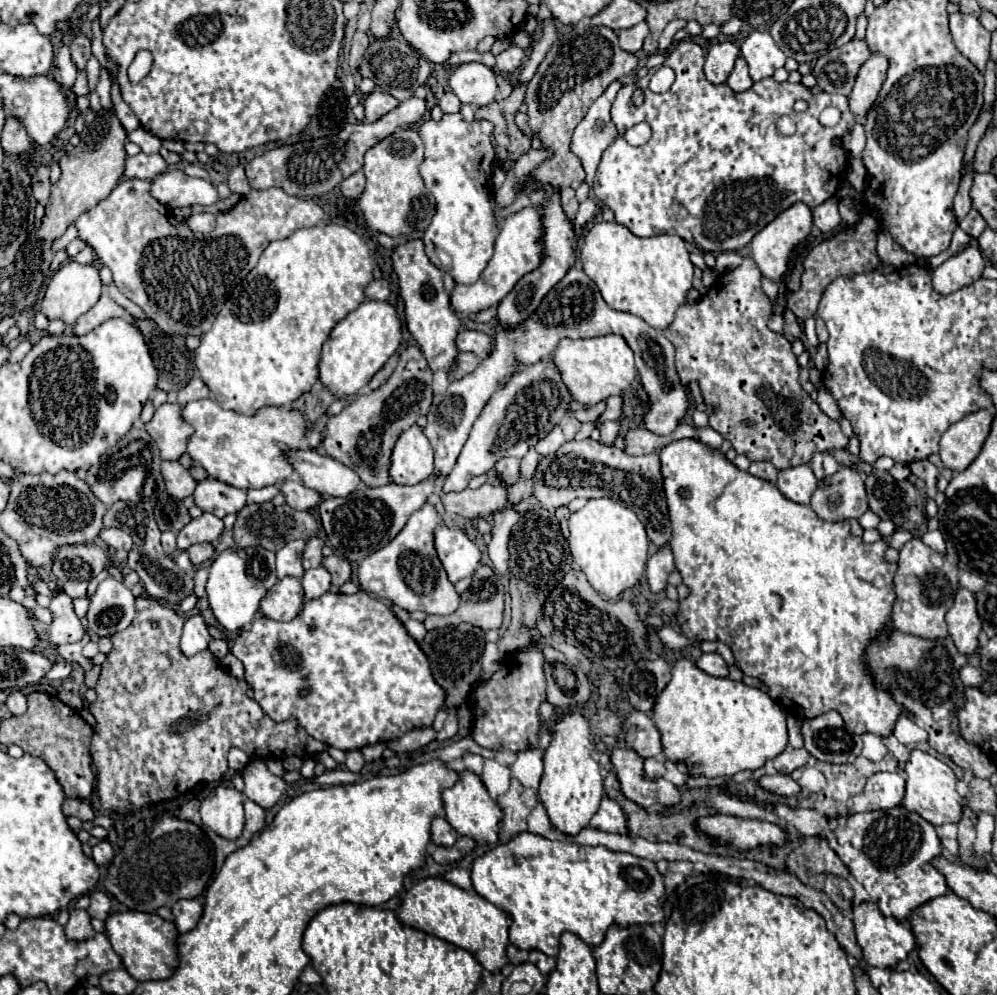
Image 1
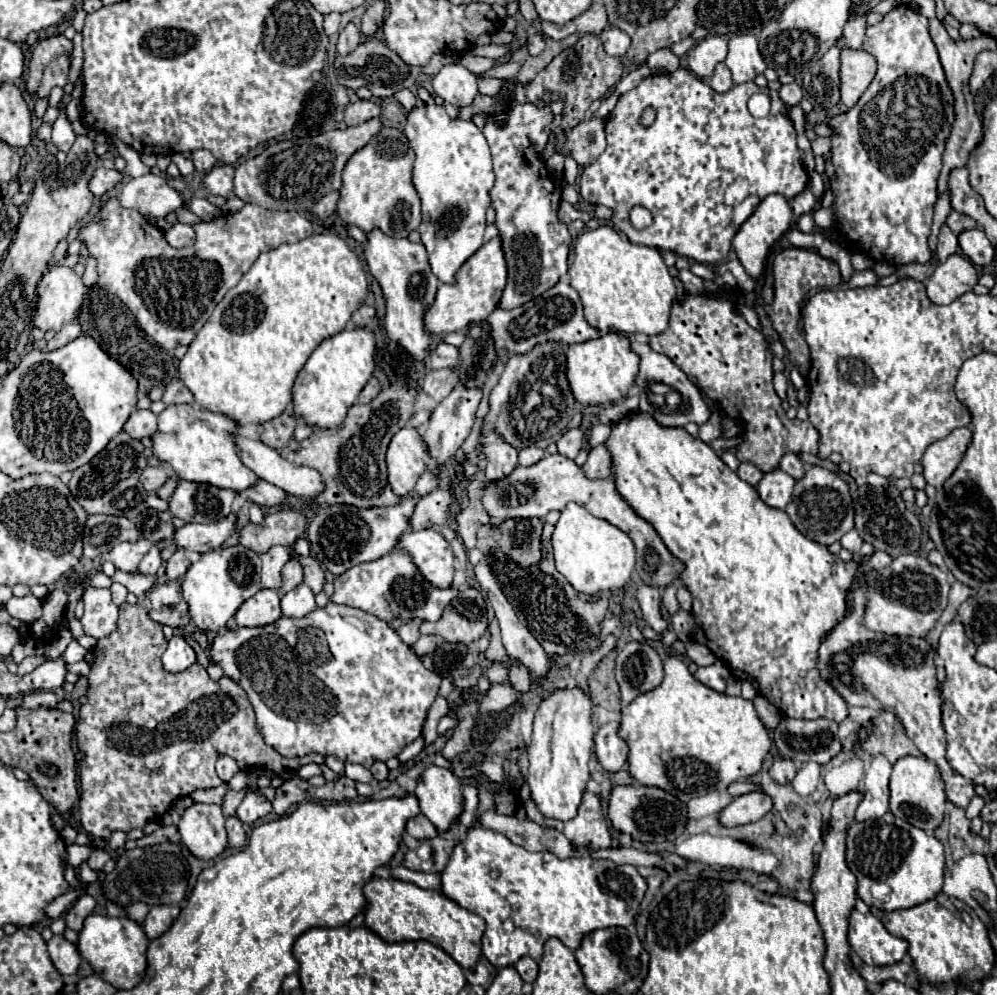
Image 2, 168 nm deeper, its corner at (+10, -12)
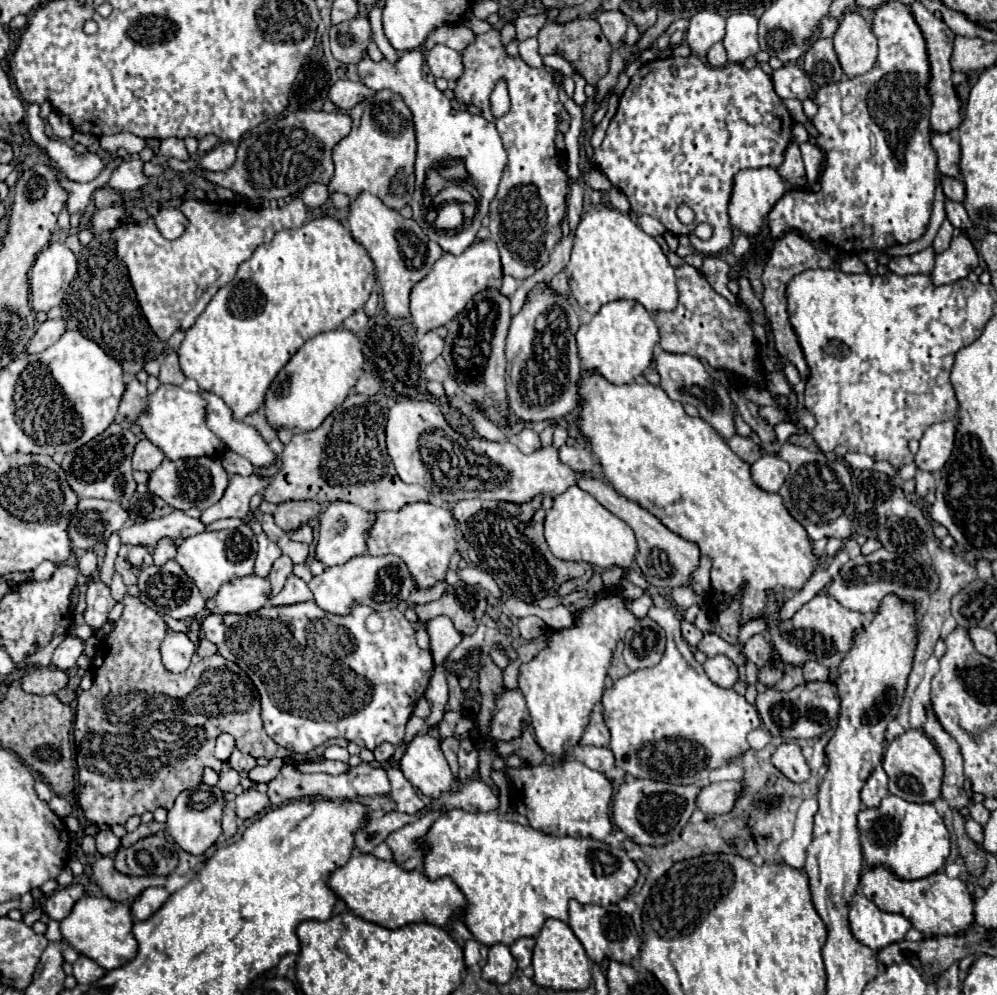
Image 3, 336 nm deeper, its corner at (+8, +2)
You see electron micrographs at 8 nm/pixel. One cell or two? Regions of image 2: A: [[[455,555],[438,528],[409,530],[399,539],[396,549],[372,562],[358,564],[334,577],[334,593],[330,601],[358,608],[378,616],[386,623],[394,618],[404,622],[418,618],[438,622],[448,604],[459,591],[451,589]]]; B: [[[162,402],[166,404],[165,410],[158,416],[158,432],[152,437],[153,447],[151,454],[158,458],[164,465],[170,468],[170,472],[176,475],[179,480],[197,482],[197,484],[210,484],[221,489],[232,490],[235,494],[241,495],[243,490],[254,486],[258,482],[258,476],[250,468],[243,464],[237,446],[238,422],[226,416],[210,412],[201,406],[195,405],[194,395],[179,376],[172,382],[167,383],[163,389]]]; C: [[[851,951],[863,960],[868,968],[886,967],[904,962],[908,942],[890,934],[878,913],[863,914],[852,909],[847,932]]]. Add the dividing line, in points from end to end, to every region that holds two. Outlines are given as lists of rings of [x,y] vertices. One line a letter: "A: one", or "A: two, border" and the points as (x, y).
A: two, border (396, 548), (402, 548), (410, 556), (421, 575), (433, 585), (450, 588)
B: two, border (194, 405), (190, 403), (173, 403), (166, 407)
C: one

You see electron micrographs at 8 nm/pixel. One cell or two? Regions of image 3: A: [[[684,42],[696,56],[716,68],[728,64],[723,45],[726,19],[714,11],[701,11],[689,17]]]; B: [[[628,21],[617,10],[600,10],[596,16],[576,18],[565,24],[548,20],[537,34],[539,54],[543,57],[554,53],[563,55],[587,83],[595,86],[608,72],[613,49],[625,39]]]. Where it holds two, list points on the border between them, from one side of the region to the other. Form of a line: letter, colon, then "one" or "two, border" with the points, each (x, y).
A: two, border (722, 41), (717, 41), (705, 53), (704, 59)
B: two, border (595, 16), (594, 18), (600, 26), (603, 36), (613, 48)

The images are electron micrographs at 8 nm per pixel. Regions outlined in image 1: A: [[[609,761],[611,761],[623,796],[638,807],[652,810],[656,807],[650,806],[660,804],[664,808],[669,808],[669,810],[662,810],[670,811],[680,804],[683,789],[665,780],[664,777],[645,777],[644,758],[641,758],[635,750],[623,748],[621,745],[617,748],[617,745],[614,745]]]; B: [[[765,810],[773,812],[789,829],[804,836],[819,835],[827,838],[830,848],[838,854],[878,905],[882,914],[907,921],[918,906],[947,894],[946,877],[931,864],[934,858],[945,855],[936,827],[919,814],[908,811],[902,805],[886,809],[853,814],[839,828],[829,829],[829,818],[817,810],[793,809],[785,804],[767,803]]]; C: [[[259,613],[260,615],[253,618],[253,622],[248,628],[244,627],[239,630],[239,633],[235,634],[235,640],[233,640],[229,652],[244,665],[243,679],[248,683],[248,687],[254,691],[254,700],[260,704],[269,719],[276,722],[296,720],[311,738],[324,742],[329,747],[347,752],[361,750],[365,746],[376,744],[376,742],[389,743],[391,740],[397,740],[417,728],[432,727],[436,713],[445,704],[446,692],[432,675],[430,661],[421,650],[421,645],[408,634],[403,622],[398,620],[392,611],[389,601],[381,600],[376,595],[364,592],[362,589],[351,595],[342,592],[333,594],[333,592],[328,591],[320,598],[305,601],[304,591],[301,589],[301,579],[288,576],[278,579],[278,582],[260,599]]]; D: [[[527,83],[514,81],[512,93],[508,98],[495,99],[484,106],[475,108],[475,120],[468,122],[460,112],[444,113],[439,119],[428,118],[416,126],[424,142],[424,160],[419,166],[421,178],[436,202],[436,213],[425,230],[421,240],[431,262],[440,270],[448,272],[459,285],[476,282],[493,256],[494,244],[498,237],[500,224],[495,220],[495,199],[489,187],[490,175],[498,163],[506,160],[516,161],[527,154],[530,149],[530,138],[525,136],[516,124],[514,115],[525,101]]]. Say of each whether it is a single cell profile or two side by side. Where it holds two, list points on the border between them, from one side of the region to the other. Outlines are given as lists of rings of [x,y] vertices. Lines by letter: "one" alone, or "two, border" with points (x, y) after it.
A: one
B: one
C: two, border (305, 601), (300, 607), (299, 612), (288, 620), (272, 619), (260, 615)
D: two, border (475, 119), (486, 118), (493, 125), (492, 142), (498, 162)

